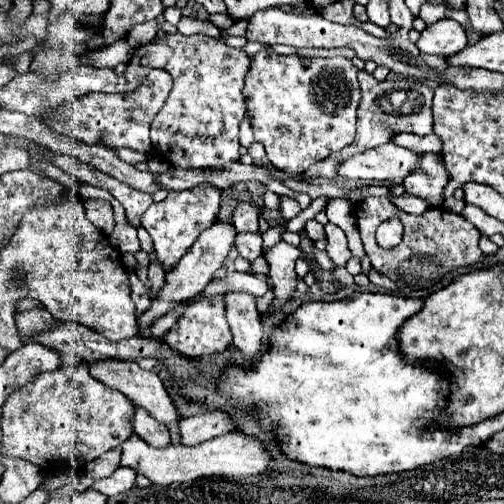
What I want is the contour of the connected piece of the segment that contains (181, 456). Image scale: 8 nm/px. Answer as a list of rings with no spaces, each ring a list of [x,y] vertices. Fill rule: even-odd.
[[[230,432],[222,434],[218,438],[212,438],[206,442],[196,444],[192,448],[186,446],[168,446],[168,448],[152,448],[140,440],[140,436],[132,434],[122,446],[122,458],[120,466],[134,468],[138,474],[146,476],[152,484],[168,486],[174,482],[192,482],[203,477],[222,474],[222,476],[258,476],[268,470],[272,464],[270,454],[264,450],[264,446],[250,436]],[[154,454],[160,454],[158,458]]]

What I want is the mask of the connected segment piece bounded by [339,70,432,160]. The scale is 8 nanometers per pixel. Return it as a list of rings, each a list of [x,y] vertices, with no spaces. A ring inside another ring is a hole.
[[[360,70],[358,72],[360,88],[362,88],[362,102],[357,110],[357,133],[354,142],[344,147],[339,152],[344,154],[344,160],[354,154],[364,152],[368,148],[376,148],[380,144],[386,144],[392,140],[396,132],[410,132],[410,134],[432,134],[432,88],[414,80],[414,78],[392,78],[384,82],[376,82],[372,74]],[[404,94],[402,106],[394,106],[390,96]],[[380,104],[388,106],[380,106]]]

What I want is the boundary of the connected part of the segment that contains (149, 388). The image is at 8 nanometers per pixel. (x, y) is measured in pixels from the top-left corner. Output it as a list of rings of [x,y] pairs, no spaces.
[[[96,360],[88,364],[90,374],[96,376],[98,382],[106,384],[108,388],[114,388],[118,392],[122,392],[128,400],[132,400],[136,406],[142,406],[144,410],[148,410],[148,414],[152,418],[156,418],[162,424],[170,424],[170,422],[178,422],[180,414],[174,408],[162,380],[158,378],[158,374],[154,370],[142,370],[134,360]]]

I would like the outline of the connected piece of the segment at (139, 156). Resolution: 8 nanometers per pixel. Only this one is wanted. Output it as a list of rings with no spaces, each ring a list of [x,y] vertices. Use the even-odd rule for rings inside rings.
[[[115,148],[116,156],[120,156],[124,162],[128,164],[138,164],[138,162],[146,162],[146,154],[142,152],[134,152],[130,148]]]

